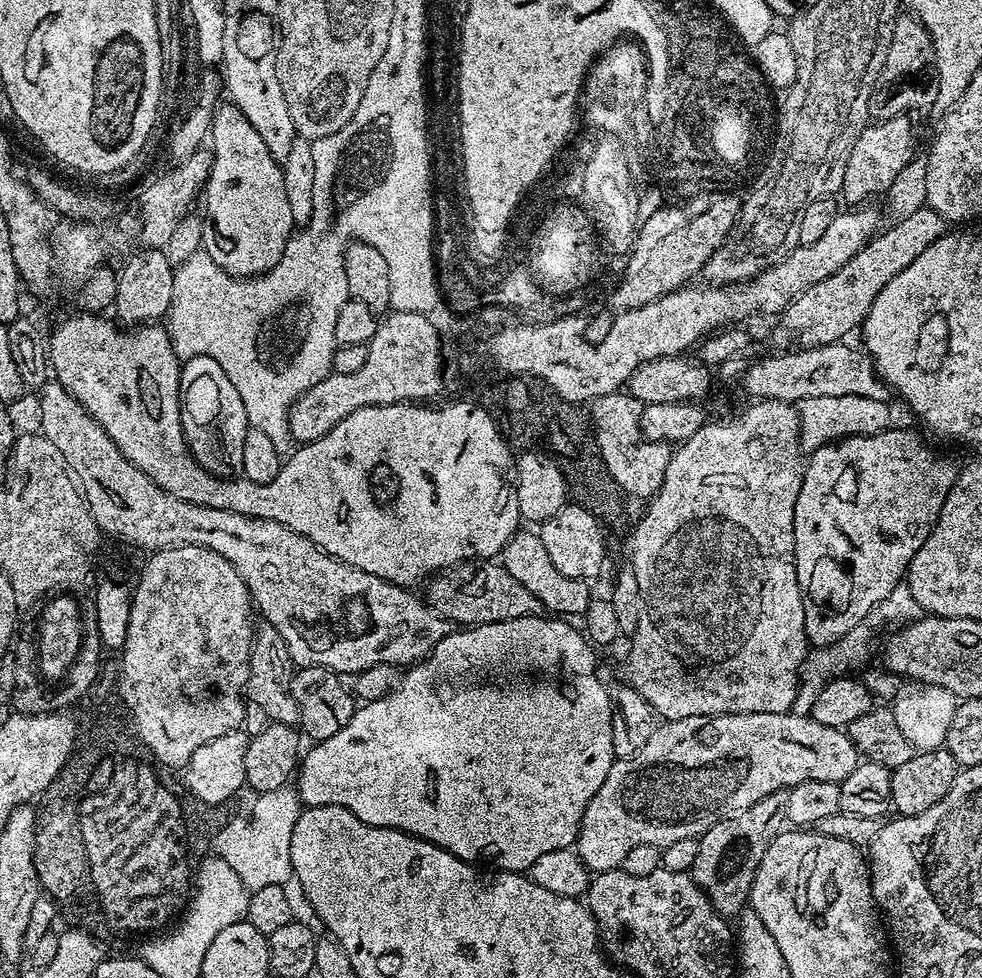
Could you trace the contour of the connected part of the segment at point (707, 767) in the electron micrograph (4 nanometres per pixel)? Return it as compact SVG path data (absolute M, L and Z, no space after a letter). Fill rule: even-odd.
M755 712L754 714L726 714L707 718L691 716L677 720L664 720L656 727L654 734L650 734L650 742L646 742L646 746L642 746L638 754L617 759L610 766L610 774L606 774L606 782L602 782L598 794L594 794L594 798L590 798L590 806L586 806L574 850L580 855L580 861L586 865L589 873L610 872L619 869L622 858L626 858L626 854L629 850L634 850L634 846L658 846L663 849L670 846L670 842L678 842L682 838L699 838L707 828L714 826L714 822L724 820L735 812L741 812L754 806L754 802L758 802L766 794L782 792L798 786L798 782L810 782L811 780L839 784L856 769L861 760L862 757L856 751L854 742L850 742L847 731L822 726L822 722L813 720L811 715L799 716L793 712Z

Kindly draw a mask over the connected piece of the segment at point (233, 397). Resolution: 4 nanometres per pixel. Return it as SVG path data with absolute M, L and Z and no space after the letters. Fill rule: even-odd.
M195 356L192 360L183 361L178 385L178 415L182 418L185 445L207 472L213 472L214 475L225 478L232 478L243 473L242 445L246 443L246 434L250 427L246 406L242 406L242 394L234 390L234 382L226 378L226 370L222 370L222 366L214 362L214 358Z

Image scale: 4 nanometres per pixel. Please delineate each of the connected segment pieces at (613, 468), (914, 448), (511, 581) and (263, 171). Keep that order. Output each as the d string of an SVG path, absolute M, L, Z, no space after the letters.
M621 390L602 394L598 399L591 401L590 419L592 431L596 434L598 450L602 450L602 458L610 474L616 479L620 491L629 497L651 498L656 495L666 478L666 466L670 466L673 449L660 440L646 439L640 428L640 415L643 409L644 405L638 398Z
M890 426L885 432L869 436L846 436L842 440L831 441L823 444L817 452L807 457L802 490L798 490L798 502L794 502L794 542L796 543L796 577L804 599L804 625L809 645L833 644L838 642L838 638L850 634L850 630L864 623L865 618L888 597L890 590L894 590L894 586L898 586L905 579L914 554L918 554L922 542L926 542L930 530L936 525L942 506L956 481L958 464L948 456L939 456L918 433L911 432L908 428L896 427Z
M461 562L447 570L440 570L427 581L428 596L426 603L438 610L447 620L451 620L456 626L471 626L474 624L489 624L490 622L506 622L514 618L526 618L527 616L545 615L546 609L514 574L504 569L500 562Z
M224 102L215 109L214 119L212 121L212 130L210 133L210 151L212 153L212 169L208 175L208 183L202 193L202 200L208 203L208 216L210 221L210 232L216 235L216 244L209 243L206 251L208 257L213 260L222 270L226 270L229 276L238 276L241 278L247 278L249 276L263 276L277 264L282 258L282 254L286 250L288 245L288 239L291 238L294 231L294 225L292 222L292 215L290 214L290 205L286 202L286 182L282 182L282 164L273 158L270 154L270 150L266 148L266 142L262 142L262 134L258 134L258 130L254 128L246 120L242 114L242 110L237 108L235 104L231 102Z

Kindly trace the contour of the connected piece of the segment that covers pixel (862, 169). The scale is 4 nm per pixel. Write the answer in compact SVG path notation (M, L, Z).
M895 116L889 120L869 123L867 128L858 134L850 158L846 158L846 170L842 174L842 186L839 195L844 196L845 205L860 206L871 196L879 197L898 178L902 166L906 166L917 155L916 136L912 133L911 119L908 116Z

